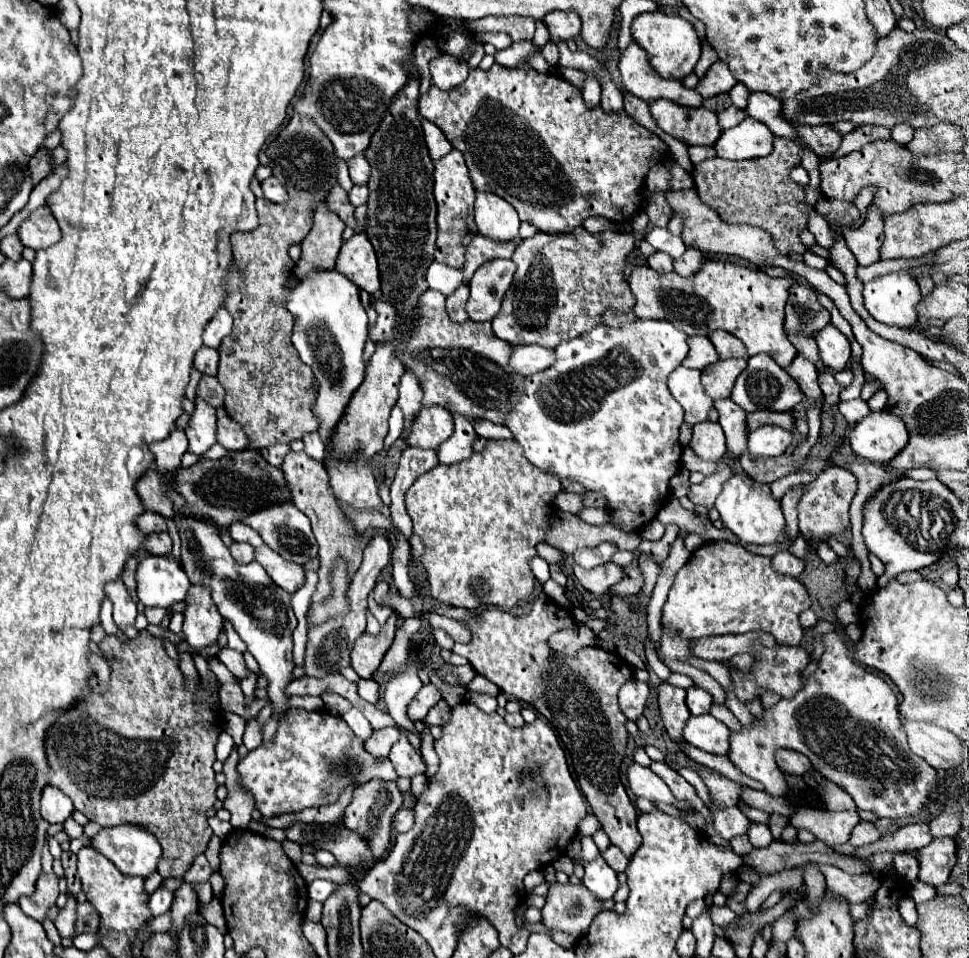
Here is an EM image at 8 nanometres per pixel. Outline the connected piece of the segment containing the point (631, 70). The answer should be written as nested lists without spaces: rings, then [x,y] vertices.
[[[634,40],[628,44],[628,48],[622,52],[618,70],[622,74],[622,82],[626,90],[642,100],[656,100],[656,98],[668,98],[682,106],[702,106],[702,96],[696,90],[686,88],[680,80],[662,78],[654,68],[648,64],[648,54],[642,52],[640,44],[634,44]]]

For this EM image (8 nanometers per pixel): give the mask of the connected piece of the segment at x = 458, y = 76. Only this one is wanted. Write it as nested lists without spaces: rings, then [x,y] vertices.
[[[440,52],[436,58],[430,60],[432,84],[436,84],[440,90],[450,90],[456,84],[462,84],[468,78],[468,72],[468,62],[448,52]]]

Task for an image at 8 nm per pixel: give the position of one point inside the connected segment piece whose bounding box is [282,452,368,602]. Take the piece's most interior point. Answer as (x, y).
(308, 481)

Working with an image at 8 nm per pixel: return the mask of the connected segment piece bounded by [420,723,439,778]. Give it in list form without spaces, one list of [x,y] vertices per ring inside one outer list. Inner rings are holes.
[[[424,723],[425,730],[422,734],[421,738],[421,756],[426,764],[425,775],[430,778],[433,776],[439,767],[439,757],[434,749],[434,738],[430,733],[430,726]]]

